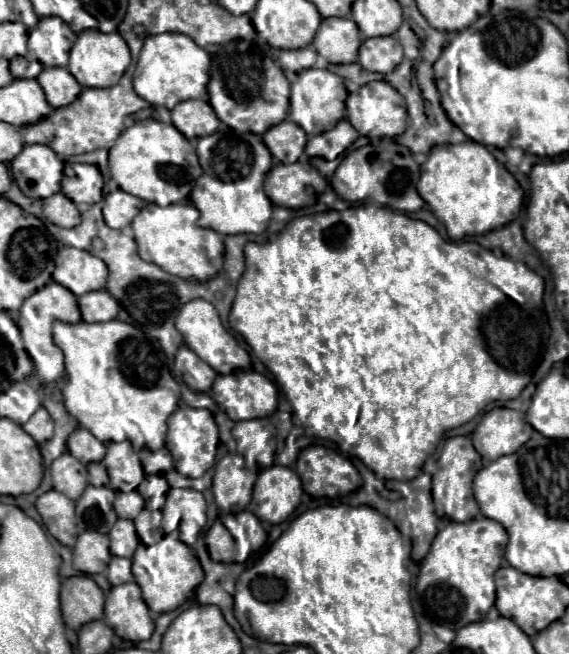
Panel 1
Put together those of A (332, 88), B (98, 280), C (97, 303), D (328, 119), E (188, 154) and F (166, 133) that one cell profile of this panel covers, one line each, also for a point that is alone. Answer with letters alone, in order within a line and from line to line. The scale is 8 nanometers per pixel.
A D
B
C
E F

